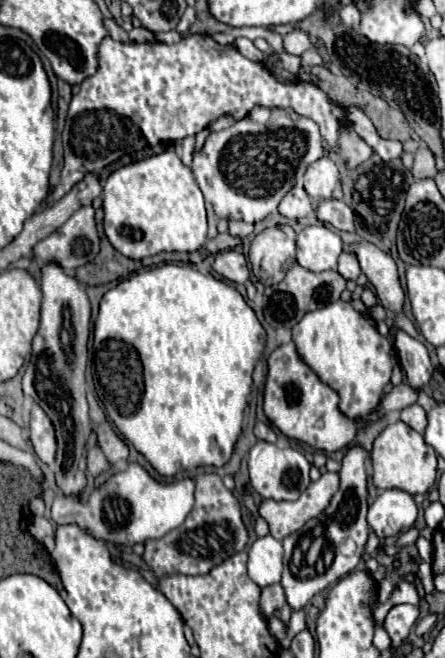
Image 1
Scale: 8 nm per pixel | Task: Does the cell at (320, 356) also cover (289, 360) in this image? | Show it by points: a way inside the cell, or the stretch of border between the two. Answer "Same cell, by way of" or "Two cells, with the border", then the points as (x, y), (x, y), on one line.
Two cells, with the border (290, 339), (297, 345), (297, 350), (305, 364), (311, 367), (311, 370), (317, 374), (321, 382), (328, 384), (337, 392), (339, 408)

